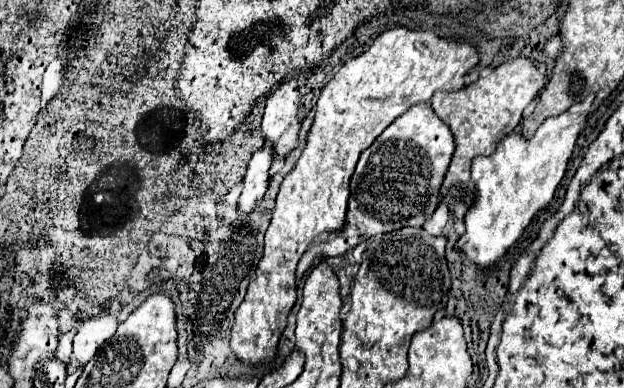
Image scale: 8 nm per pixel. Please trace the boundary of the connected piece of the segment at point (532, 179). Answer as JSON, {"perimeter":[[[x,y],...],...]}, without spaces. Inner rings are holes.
{"perimeter":[[[588,96],[588,100],[572,104],[564,114],[544,120],[532,138],[524,138],[520,132],[510,132],[498,142],[492,156],[476,156],[472,160],[472,180],[478,188],[478,196],[466,214],[466,232],[456,242],[456,248],[460,248],[472,262],[482,268],[494,264],[524,236],[532,218],[550,204],[566,174],[574,144],[586,126],[592,100],[594,96]]]}

